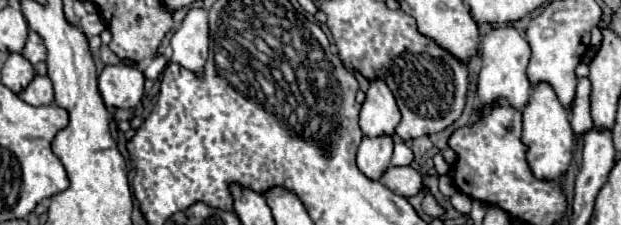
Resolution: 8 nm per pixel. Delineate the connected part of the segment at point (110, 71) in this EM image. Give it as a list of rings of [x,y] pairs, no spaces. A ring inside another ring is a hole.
[[[105,66],[99,74],[99,94],[107,106],[133,108],[143,96],[143,72],[137,66]]]

